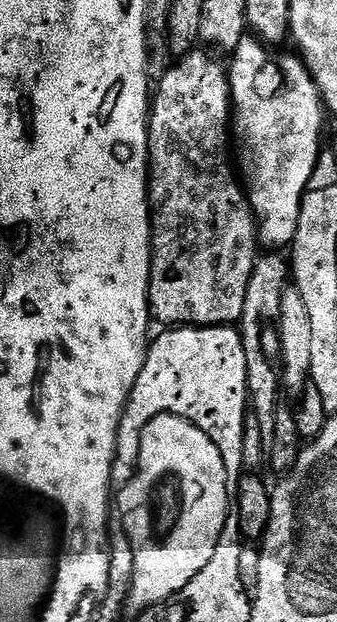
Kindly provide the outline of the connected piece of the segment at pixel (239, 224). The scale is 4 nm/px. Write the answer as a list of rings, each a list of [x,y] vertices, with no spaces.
[[[193,50],[187,56],[179,57],[176,65],[169,67],[159,77],[160,89],[155,89],[150,100],[150,119],[148,121],[148,206],[152,214],[152,273],[148,306],[153,317],[156,316],[164,326],[195,326],[197,328],[218,328],[235,325],[242,318],[246,306],[246,290],[250,286],[252,271],[258,259],[258,221],[252,211],[252,201],[245,189],[240,188],[232,168],[228,165],[228,144],[230,148],[230,121],[232,114],[232,91],[228,81],[228,68],[220,60],[215,60],[207,51]]]

